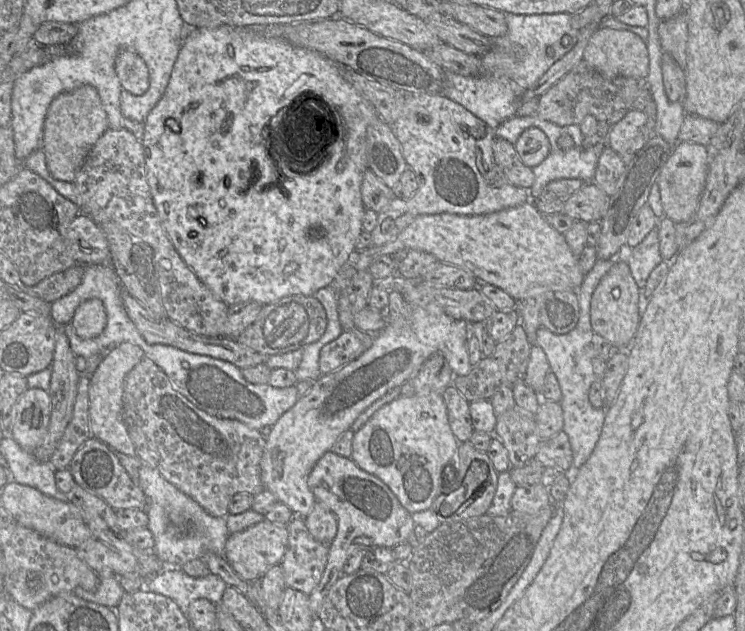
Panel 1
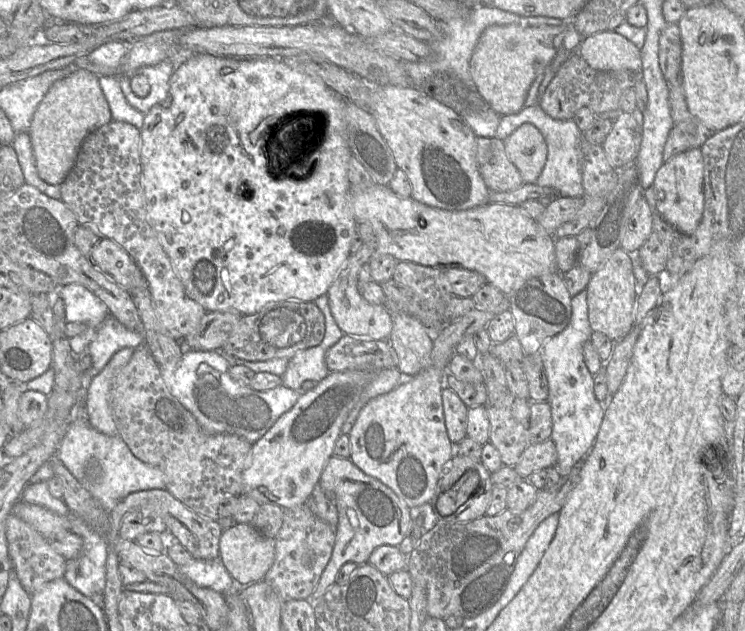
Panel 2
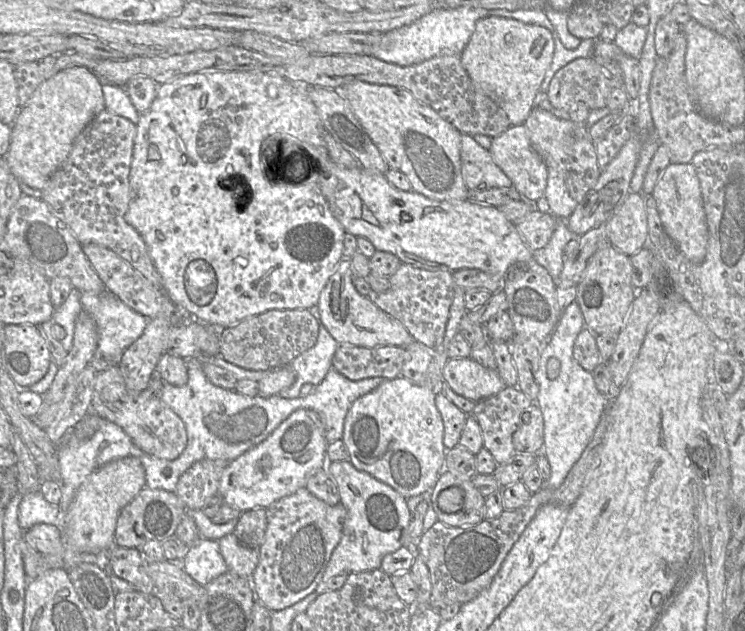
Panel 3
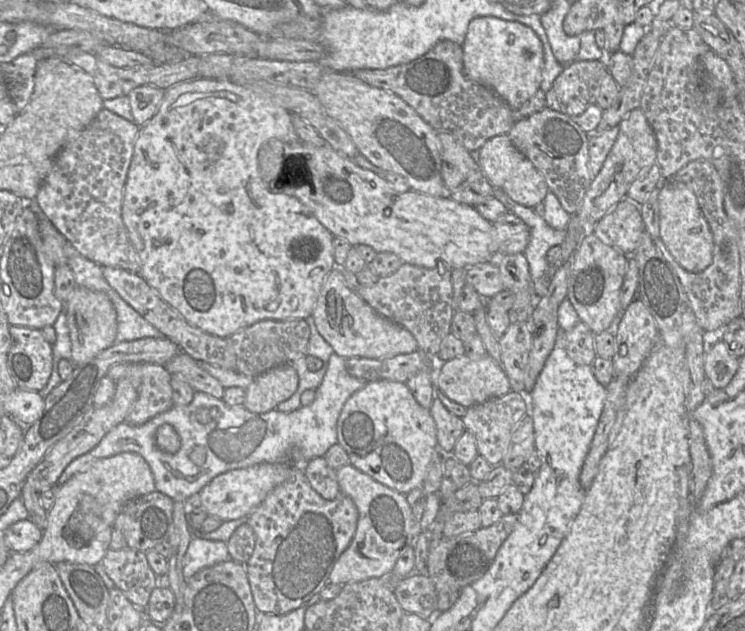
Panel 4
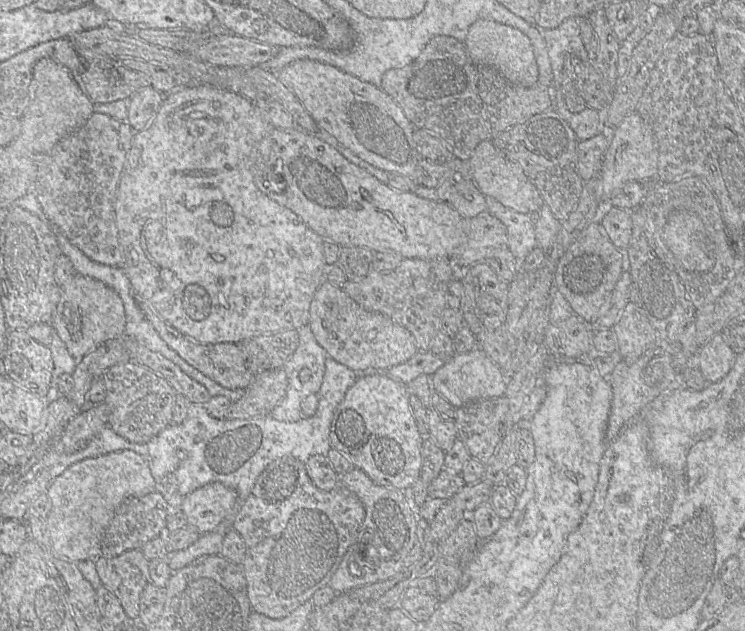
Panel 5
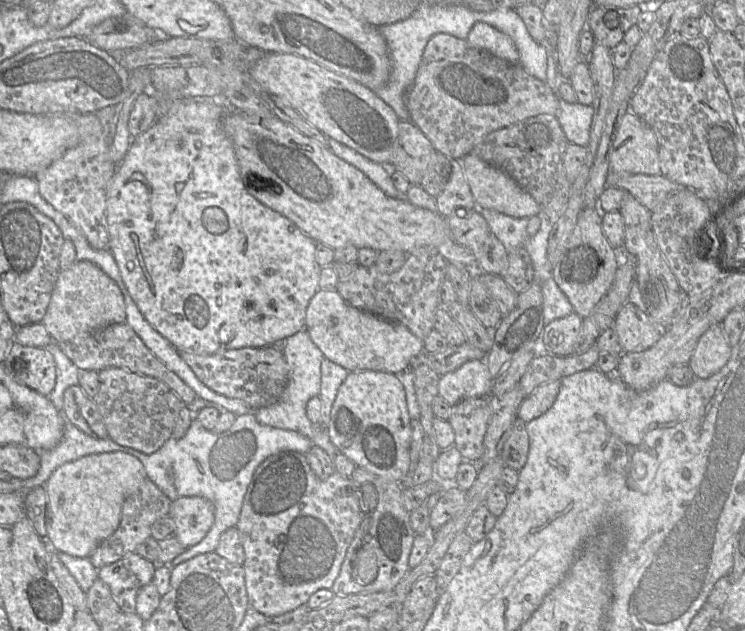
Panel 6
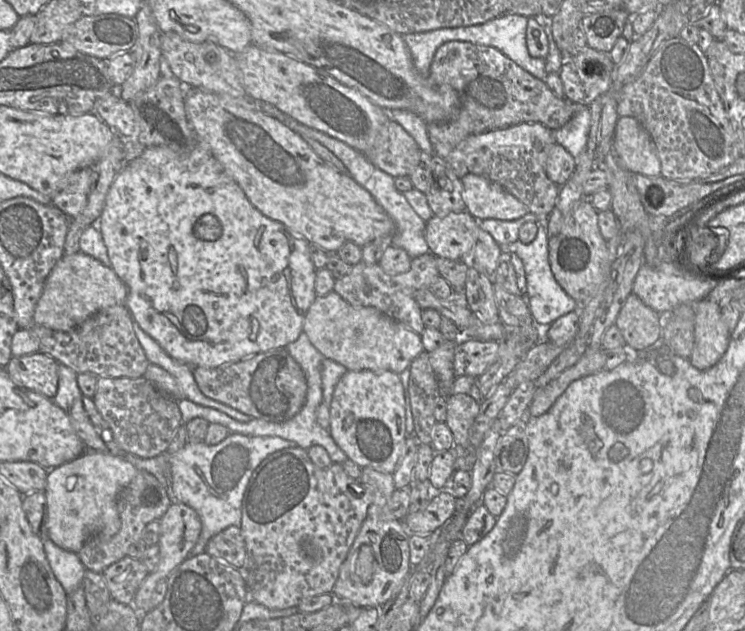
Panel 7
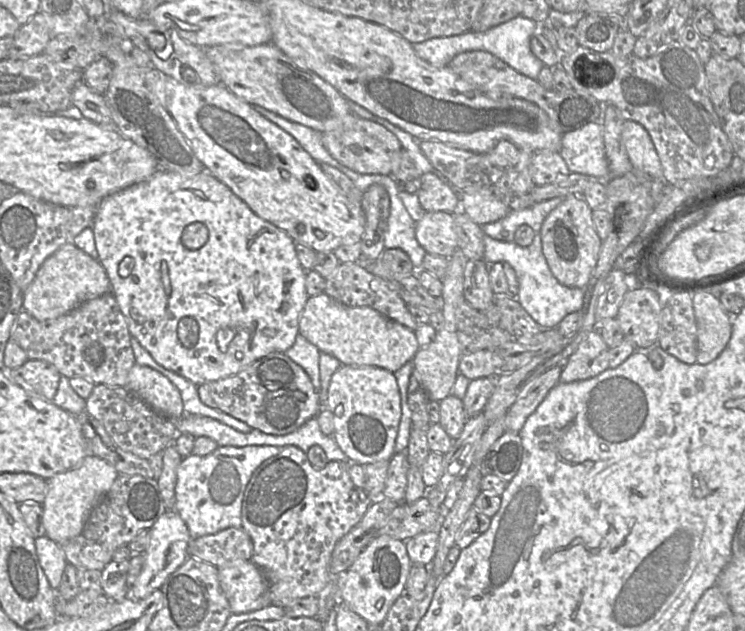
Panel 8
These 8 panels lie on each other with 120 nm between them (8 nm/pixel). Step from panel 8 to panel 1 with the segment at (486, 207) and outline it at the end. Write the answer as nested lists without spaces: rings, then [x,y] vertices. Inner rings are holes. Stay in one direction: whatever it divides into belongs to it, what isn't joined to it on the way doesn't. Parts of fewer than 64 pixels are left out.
[[[536,127],[524,130],[513,146],[521,162],[531,169],[548,156],[550,149],[547,136]]]

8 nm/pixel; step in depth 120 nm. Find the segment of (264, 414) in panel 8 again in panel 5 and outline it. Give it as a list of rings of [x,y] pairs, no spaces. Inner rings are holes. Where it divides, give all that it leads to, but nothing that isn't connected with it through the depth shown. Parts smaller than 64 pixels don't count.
[[[135,294],[135,300],[160,337],[188,364],[192,365],[207,377],[227,389],[247,389],[254,382],[258,372],[251,369],[249,359],[238,343],[197,342],[184,335],[167,322],[147,299]]]

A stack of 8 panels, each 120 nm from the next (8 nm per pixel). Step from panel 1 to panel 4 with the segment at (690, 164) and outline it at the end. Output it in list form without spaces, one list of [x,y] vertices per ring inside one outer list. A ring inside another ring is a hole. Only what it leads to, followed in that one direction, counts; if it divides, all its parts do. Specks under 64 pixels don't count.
[[[661,181],[658,196],[660,235],[676,261],[687,271],[700,273],[713,261],[713,235],[695,194],[683,183]]]

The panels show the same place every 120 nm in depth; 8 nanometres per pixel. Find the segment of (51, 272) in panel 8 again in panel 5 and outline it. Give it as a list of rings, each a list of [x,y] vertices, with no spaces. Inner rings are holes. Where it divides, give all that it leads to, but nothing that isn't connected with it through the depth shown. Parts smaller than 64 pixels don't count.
[[[75,273],[72,280],[61,288],[61,298],[52,314],[50,324],[78,364],[86,354],[100,345],[125,335],[124,304],[118,293],[102,281]]]

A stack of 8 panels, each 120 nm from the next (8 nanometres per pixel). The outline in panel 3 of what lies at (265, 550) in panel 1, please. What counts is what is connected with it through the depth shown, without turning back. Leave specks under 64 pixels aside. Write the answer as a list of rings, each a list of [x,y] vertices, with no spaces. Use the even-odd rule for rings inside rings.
[[[233,532],[217,541],[229,570],[240,577],[251,579],[259,561],[258,549],[240,543]]]

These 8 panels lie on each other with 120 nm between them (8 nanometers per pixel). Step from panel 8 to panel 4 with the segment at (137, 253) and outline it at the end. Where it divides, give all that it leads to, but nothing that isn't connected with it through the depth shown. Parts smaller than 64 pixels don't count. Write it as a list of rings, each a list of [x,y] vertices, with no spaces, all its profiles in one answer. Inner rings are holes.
[[[196,78],[179,82],[165,90],[157,113],[139,129],[124,186],[122,218],[141,260],[139,274],[146,282],[191,325],[220,337],[229,338],[237,331],[261,320],[283,321],[309,317],[318,301],[326,276],[336,266],[334,236],[300,200],[284,193],[273,193],[264,183],[264,178],[274,175],[279,170],[286,144],[304,143],[294,130],[291,113],[268,96],[228,80]]]

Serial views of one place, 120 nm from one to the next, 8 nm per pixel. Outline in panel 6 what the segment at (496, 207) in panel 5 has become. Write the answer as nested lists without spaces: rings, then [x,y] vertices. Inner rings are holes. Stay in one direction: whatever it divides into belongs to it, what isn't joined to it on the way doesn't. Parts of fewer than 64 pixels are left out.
[[[479,209],[490,232],[504,245],[507,253],[524,247],[529,218],[514,218],[491,209]]]

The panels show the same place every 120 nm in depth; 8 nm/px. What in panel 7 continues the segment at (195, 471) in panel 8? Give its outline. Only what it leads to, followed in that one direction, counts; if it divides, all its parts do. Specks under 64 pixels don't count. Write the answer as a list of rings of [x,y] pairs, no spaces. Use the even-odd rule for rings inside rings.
[[[230,433],[223,441],[215,445],[207,445],[204,441],[198,443],[187,442],[178,452],[168,455],[164,452],[152,458],[141,458],[132,453],[125,452],[127,461],[137,470],[144,470],[153,474],[166,489],[170,499],[193,508],[199,515],[202,530],[196,545],[189,556],[196,556],[205,552],[208,541],[229,526],[241,525],[242,501],[250,478],[259,464],[269,455],[280,450],[296,446],[294,442],[277,436],[247,436]]]

